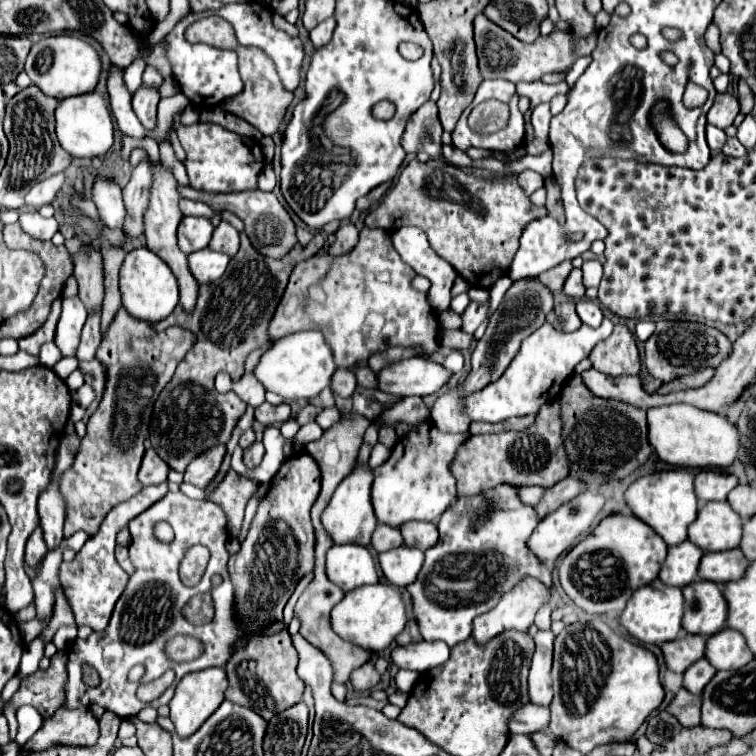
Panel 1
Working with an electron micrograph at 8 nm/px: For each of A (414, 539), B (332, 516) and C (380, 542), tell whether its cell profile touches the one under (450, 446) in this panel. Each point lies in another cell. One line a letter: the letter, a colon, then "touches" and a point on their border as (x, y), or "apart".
A: touches (417, 520)
B: touches (370, 497)
C: touches (388, 524)

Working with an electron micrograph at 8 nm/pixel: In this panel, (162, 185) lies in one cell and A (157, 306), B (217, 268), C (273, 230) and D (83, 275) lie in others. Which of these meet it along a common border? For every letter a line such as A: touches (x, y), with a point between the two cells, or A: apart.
A: touches (169, 269)
B: touches (190, 271)
C: touches (178, 191)
D: apart

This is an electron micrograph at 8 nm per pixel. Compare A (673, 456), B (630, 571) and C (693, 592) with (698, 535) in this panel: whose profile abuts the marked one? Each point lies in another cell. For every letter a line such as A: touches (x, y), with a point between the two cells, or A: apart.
A: apart
B: apart
C: apart

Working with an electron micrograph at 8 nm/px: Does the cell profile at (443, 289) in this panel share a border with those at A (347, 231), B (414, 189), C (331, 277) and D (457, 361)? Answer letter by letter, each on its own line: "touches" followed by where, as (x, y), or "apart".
A: apart
B: touches (430, 244)
C: touches (401, 257)
D: apart

